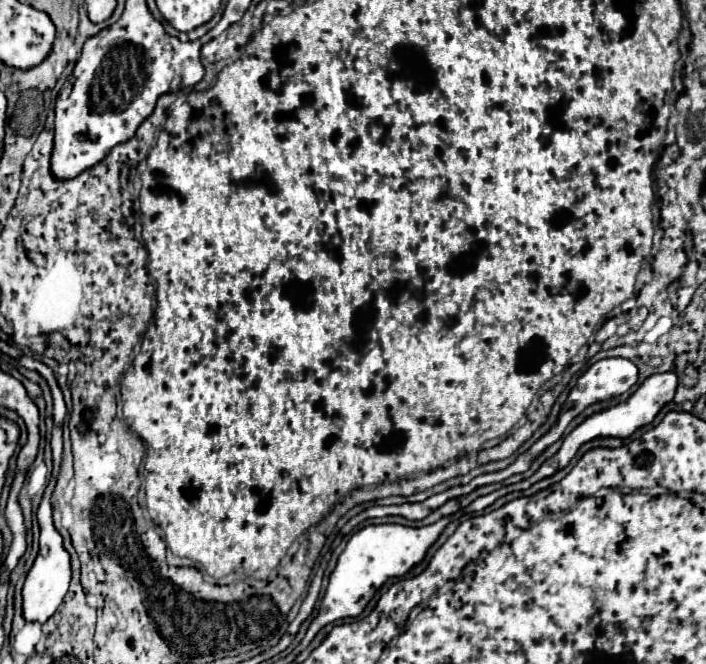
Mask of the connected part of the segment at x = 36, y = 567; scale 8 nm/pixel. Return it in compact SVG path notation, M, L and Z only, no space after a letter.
M38 523L40 525L40 551L32 565L32 569L26 575L22 597L24 597L24 617L28 621L40 621L44 623L54 615L54 611L60 607L64 595L68 593L70 585L70 555L64 549L62 535L56 531L54 523Z

